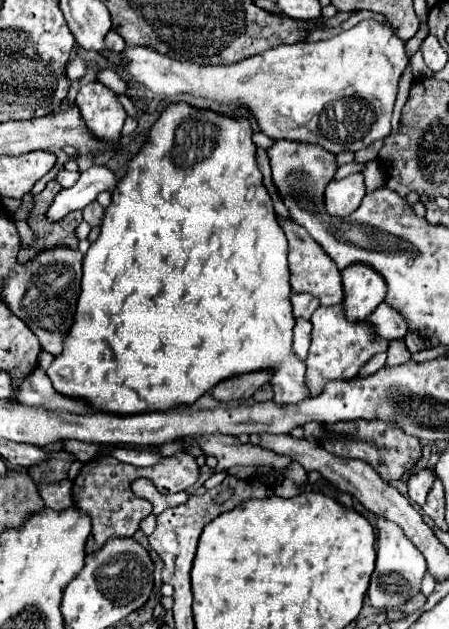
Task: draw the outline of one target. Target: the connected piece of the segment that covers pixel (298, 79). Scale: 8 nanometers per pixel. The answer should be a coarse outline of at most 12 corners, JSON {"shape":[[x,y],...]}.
{"shape":[[363,20],[231,66],[125,48],[167,98],[245,108],[273,140],[391,134],[405,42]]}

